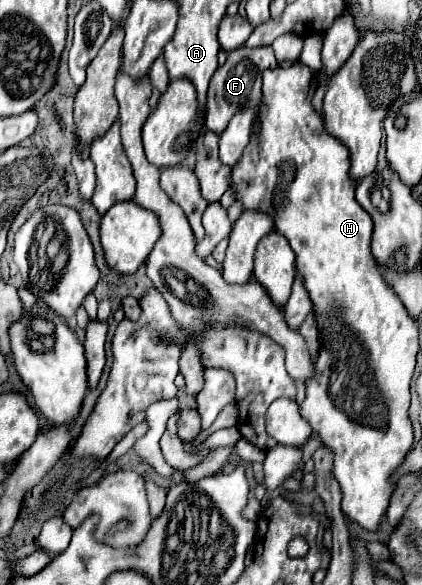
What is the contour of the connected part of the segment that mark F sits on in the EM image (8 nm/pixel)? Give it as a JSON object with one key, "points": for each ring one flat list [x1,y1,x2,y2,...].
{"points":[[239,47,239,49,231,51,225,65,221,65,211,79,205,127,209,131,215,131,217,135,221,135,235,113,239,113,243,109,255,109,261,101,261,73,269,67,271,69,277,67,277,59,275,59,271,47,255,47,255,49]]}

